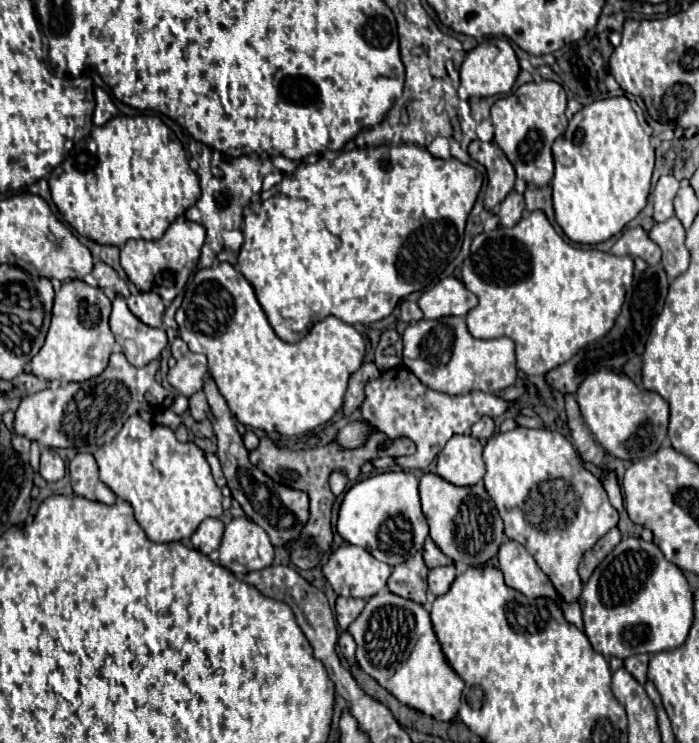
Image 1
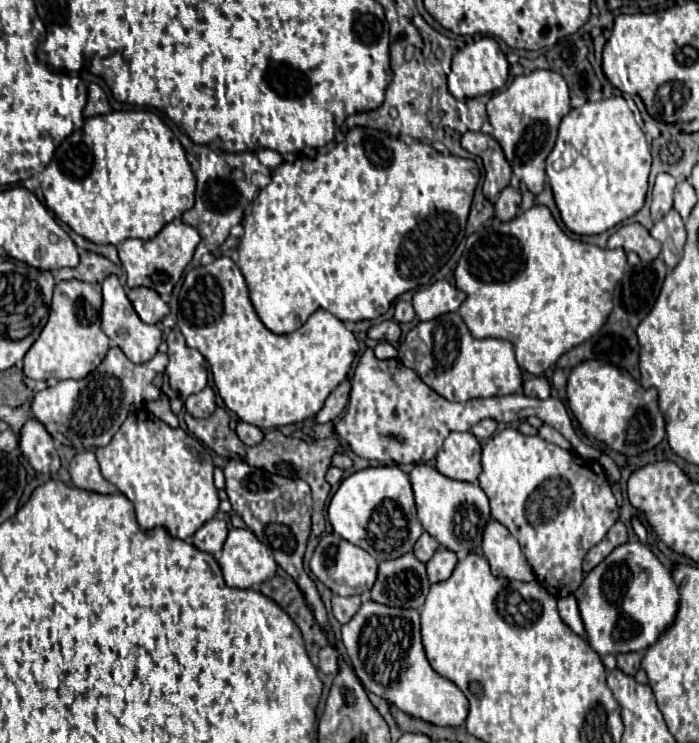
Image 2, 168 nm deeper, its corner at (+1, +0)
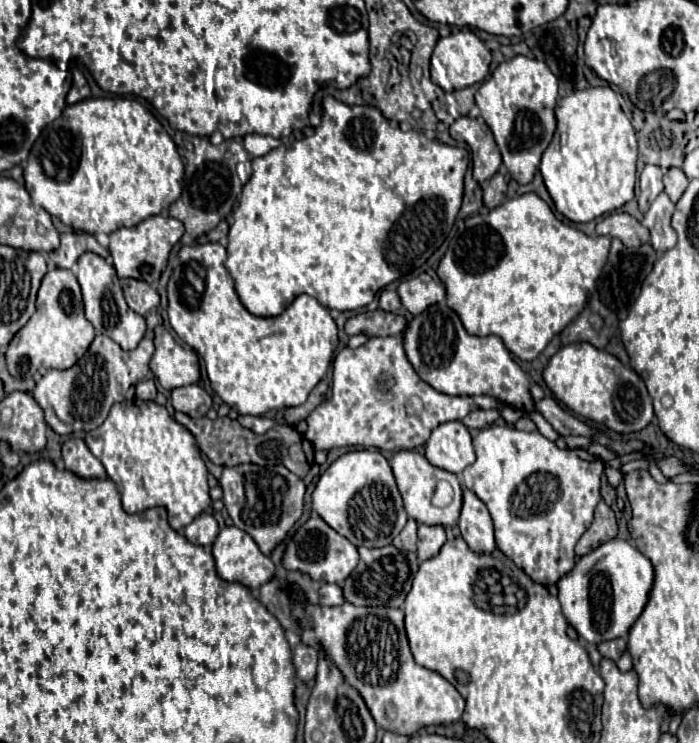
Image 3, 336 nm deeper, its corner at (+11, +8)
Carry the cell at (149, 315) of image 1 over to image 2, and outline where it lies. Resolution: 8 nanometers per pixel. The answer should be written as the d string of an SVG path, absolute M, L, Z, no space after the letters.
M133 288L127 296L139 318L147 324L157 324L169 314L169 306L151 288Z

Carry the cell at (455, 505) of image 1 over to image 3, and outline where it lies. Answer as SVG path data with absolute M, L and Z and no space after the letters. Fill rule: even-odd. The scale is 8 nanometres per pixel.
M399 450L399 452L395 452L393 458L389 460L389 464L393 468L399 492L403 496L405 510L407 510L407 514L411 518L415 518L421 524L441 524L441 526L455 526L457 524L457 514L461 510L461 484L457 482L455 474L431 466L425 456L421 456L419 452L413 452L413 450ZM439 480L447 480L453 486L453 500L447 506L443 506L443 508L437 508L431 502L433 492L435 492L435 484Z

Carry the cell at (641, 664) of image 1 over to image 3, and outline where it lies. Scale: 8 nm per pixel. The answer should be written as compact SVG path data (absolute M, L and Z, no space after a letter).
M625 636L597 644L597 650L601 652L601 656L611 658L611 660L619 660L619 656L625 652L625 648L627 648L627 638Z

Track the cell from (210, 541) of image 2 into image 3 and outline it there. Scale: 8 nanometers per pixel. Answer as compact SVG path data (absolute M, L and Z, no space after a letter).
M201 514L197 516L187 528L185 528L185 536L187 540L191 540L193 544L199 544L199 546L211 546L215 542L219 534L219 526L217 526L217 520L211 516L211 514Z

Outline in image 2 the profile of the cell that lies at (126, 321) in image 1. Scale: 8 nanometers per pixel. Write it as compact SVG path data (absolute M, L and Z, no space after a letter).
M117 276L105 278L105 282L101 286L103 286L103 310L101 310L101 328L103 328L103 332L123 350L123 354L131 362L143 364L143 362L151 360L157 354L157 348L163 340L161 330L157 326L141 322L141 318L135 314L131 302L129 302L129 298L125 296L125 290L119 284Z

